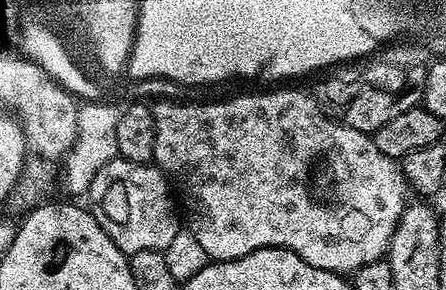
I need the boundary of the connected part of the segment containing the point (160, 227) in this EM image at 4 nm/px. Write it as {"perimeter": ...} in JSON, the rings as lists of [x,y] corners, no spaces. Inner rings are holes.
{"perimeter":[[[115,157],[97,176],[85,195],[86,205],[91,214],[101,224],[101,228],[117,244],[125,255],[133,255],[142,250],[167,249],[181,228],[181,218],[177,206],[171,203],[173,190],[169,179],[158,166],[145,162],[130,162]],[[175,210],[176,214],[175,215]],[[179,217],[179,218],[178,218]]]}

